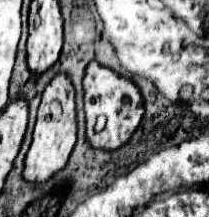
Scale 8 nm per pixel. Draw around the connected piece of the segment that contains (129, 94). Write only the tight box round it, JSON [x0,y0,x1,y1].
[84,61,144,149]

